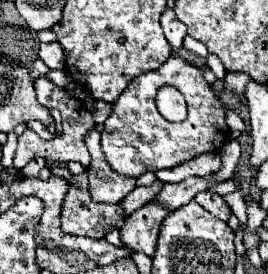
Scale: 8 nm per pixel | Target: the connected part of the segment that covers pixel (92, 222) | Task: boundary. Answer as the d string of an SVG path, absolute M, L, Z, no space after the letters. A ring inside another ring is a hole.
M87 171L81 175L73 175L67 179L69 181L69 191L63 201L63 211L61 211L61 229L69 235L85 235L93 239L103 239L111 229L121 229L125 221L125 213L121 213L121 205L97 205L89 193L87 193Z

